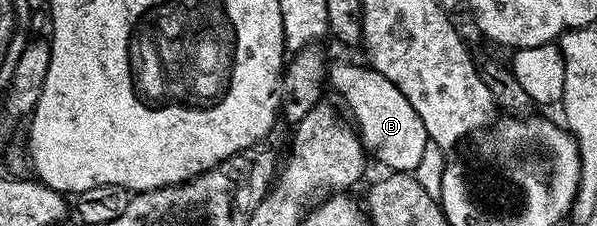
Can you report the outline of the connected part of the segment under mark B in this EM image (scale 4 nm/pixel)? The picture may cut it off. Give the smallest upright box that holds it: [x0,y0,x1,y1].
[327,63,427,172]

